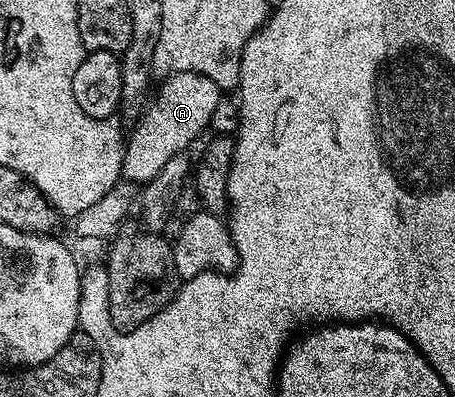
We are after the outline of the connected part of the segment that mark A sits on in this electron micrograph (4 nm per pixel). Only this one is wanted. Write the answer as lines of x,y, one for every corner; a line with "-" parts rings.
179,72
160,83
153,103
145,110
145,115
137,122
133,131
128,131
124,143
125,155
121,165
124,181
144,184
151,181
171,160
171,156
186,153
189,145
206,129
210,129
212,114
223,99
223,91
207,76
199,72

